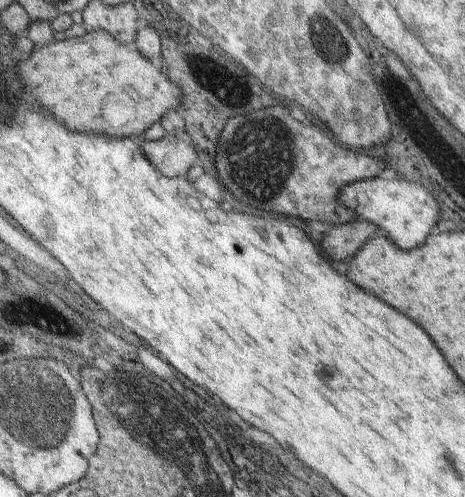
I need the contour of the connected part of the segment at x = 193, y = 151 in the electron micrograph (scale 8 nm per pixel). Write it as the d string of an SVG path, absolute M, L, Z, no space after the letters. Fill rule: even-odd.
M172 132L159 141L145 141L143 151L154 164L158 162L160 170L170 178L188 174L200 160L198 149Z

